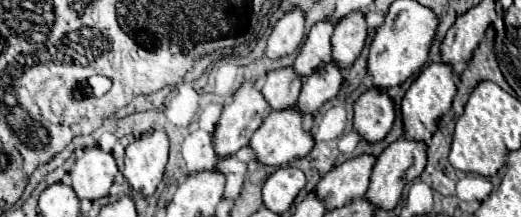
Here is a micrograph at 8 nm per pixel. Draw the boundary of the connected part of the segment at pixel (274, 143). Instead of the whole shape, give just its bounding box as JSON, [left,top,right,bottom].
[249,105,315,167]

